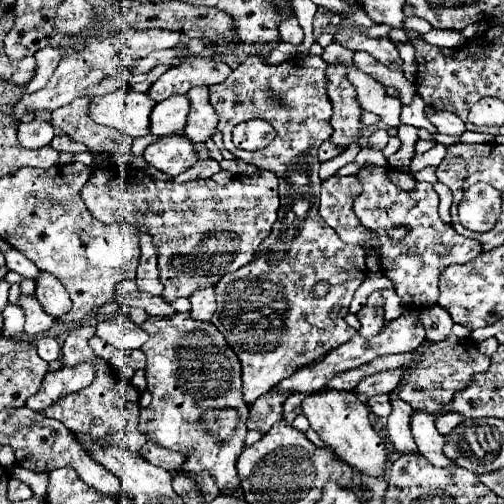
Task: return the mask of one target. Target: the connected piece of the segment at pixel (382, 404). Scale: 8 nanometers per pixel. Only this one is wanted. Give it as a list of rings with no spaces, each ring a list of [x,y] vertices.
[[[389,394],[373,396],[373,398],[369,398],[369,400],[367,400],[367,404],[369,404],[371,412],[373,412],[373,414],[377,414],[377,416],[387,418],[387,416],[391,414],[391,402],[389,402]]]

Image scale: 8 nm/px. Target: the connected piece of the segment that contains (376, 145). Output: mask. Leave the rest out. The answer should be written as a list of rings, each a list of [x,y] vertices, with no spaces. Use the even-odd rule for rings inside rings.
[[[383,128],[375,130],[375,132],[367,138],[369,148],[373,148],[373,150],[383,150],[383,148],[387,146],[387,140],[389,140],[389,134],[387,134],[387,130],[383,130]]]

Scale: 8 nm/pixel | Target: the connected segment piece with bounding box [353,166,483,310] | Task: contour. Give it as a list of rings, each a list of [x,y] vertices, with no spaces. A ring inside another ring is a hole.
[[[363,166],[355,176],[359,176],[359,182],[363,186],[363,192],[359,194],[359,198],[355,198],[355,214],[361,220],[361,224],[371,230],[377,236],[379,242],[379,256],[381,256],[381,272],[395,284],[395,290],[403,302],[403,306],[409,306],[413,310],[421,310],[427,306],[435,306],[439,300],[439,272],[449,266],[449,264],[465,264],[469,260],[473,260],[483,246],[479,246],[479,242],[459,236],[455,232],[455,228],[451,224],[445,224],[439,214],[437,214],[437,192],[433,190],[433,186],[429,182],[417,182],[415,190],[401,190],[393,180],[389,180],[389,166]],[[395,226],[407,226],[409,232],[405,234],[403,240],[395,242],[389,238],[389,230]]]

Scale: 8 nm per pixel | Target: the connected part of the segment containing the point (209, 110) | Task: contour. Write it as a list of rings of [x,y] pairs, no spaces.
[[[193,88],[187,92],[187,96],[191,100],[191,112],[187,116],[185,134],[193,142],[207,142],[217,130],[217,114],[215,108],[209,104],[209,88]]]

